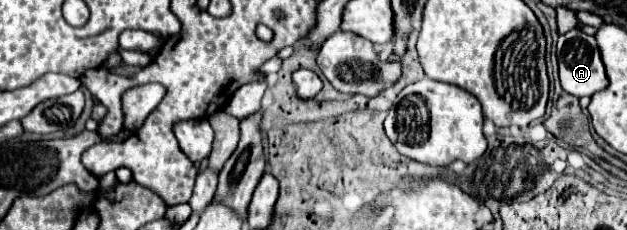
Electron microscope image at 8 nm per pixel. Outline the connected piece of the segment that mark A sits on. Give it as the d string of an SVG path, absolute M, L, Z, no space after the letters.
M579 27L559 35L557 59L559 59L561 87L569 95L585 97L585 95L593 95L593 93L597 93L597 91L601 91L601 89L605 89L609 85L609 79L605 75L605 67L603 67L603 61L601 61L601 51L597 49L595 37L583 33Z

